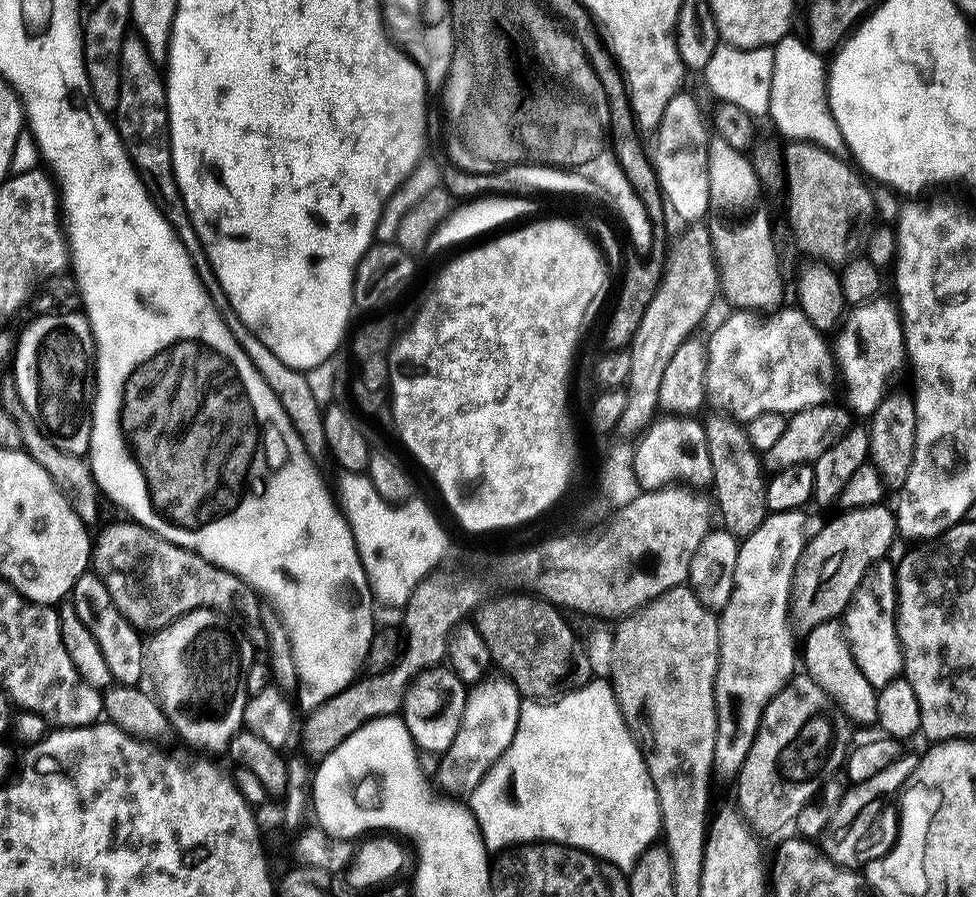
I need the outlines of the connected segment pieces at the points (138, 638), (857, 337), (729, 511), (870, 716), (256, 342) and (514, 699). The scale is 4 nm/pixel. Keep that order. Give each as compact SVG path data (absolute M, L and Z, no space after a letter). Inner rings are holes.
M95 574L81 576L74 589L74 596L80 599L80 604L84 607L82 619L92 631L92 637L98 642L102 656L110 666L113 679L122 686L139 685L140 679L146 676L145 637L120 613L118 606L114 606L110 590L106 590L106 586Z
M873 298L866 304L857 304L852 313L843 317L839 325L840 333L834 342L834 364L844 375L844 392L848 395L847 407L863 418L871 417L872 411L886 395L884 383L903 365L906 360L904 350L904 326L900 322L899 311L893 301Z
M727 414L712 415L716 416L710 417L704 424L706 446L710 450L712 463L711 487L716 488L716 504L724 519L723 531L737 538L745 538L754 534L770 515L766 474L762 469L761 457L747 442L745 429Z
M833 623L817 625L808 638L808 646L802 650L802 660L808 663L807 671L812 679L824 687L824 693L833 704L847 716L853 725L876 724L877 689L866 680L866 674L858 668L858 662L852 657L852 648L847 639L835 628Z
M135 34L125 36L122 42L122 54L120 55L120 93L118 94L118 106L114 113L114 123L117 132L120 133L120 141L124 144L124 149L127 150L128 157L131 158L132 164L136 168L136 173L140 175L140 181L146 186L148 193L152 195L152 200L158 206L158 210L170 222L173 230L176 231L177 238L184 244L184 249L188 251L188 256L191 258L194 267L196 267L198 278L203 282L204 288L210 294L214 306L220 311L220 317L226 322L226 326L232 331L234 338L240 343L242 350L250 358L252 365L262 374L264 381L270 386L270 390L274 390L274 394L282 402L282 408L286 410L286 414L290 418L296 432L302 438L309 454L314 458L320 458L322 454L325 455L324 414L322 406L317 403L314 394L310 391L310 382L307 375L301 369L291 368L289 364L282 362L245 326L242 318L238 318L238 314L230 306L230 302L226 298L222 286L216 281L214 270L210 266L210 262L204 253L204 248L201 246L200 239L196 234L196 227L192 225L192 220L188 217L188 211L184 205L183 198L180 196L180 187L174 174L174 166L172 165L172 137L168 134L168 90L166 80L162 75L161 69L153 62L150 50L144 44L144 39Z
M489 675L480 683L471 685L462 722L458 726L458 734L454 734L451 746L439 757L440 784L448 791L445 793L471 794L490 766L504 753L506 746L510 746L514 738L514 728L518 726L520 717L522 695L515 681L507 675L497 675ZM488 724L508 725L506 728L491 728Z

